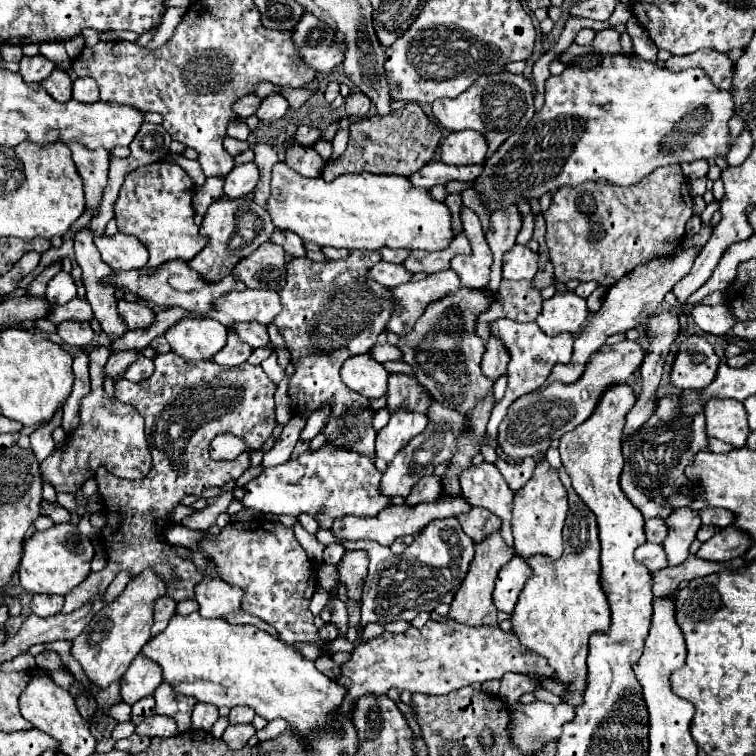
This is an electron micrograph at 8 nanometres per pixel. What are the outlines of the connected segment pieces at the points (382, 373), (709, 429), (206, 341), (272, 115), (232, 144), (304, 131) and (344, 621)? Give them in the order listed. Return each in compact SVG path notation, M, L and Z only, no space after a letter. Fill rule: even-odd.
M368 354L352 356L342 366L342 380L348 388L354 392L366 396L366 398L380 398L386 394L386 380L388 372L382 364L372 360Z
M712 398L706 404L706 436L728 442L736 448L746 444L750 434L748 412L738 400Z
M210 318L180 320L166 332L166 340L174 354L186 360L210 360L226 344L228 330Z
M272 94L272 96L268 96L268 98L262 100L262 106L258 108L256 116L258 116L260 120L274 122L274 120L282 118L282 116L286 114L286 110L288 110L288 102L286 102L286 98L280 96L280 94Z
M226 136L226 140L224 140L224 148L226 148L226 152L228 152L230 156L238 156L238 154L246 152L250 146L248 146L248 142L240 142L240 140L234 140L234 138Z
M298 126L296 134L294 134L294 140L302 146L312 146L318 138L320 138L320 130L312 128L312 126Z
M332 598L332 604L334 604L332 624L338 628L338 636L346 638L346 632L348 632L348 610L346 610L346 604L342 600L338 600L338 598Z

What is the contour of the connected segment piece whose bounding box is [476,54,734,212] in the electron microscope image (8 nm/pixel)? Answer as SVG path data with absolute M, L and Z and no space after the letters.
M636 54L604 56L600 68L590 70L570 64L560 76L550 76L546 80L544 108L530 124L522 132L512 134L506 144L486 160L484 172L476 180L476 190L492 212L494 208L516 204L520 196L528 200L540 198L544 192L554 192L566 184L578 186L588 180L608 180L618 186L632 186L660 166L726 156L732 144L728 130L728 120L732 116L732 94L716 88L704 70L698 68L672 72Z

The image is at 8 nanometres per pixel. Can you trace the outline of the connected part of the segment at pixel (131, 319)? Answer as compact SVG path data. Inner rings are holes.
M120 298L118 300L118 312L124 316L124 320L126 320L126 324L128 324L130 330L134 330L134 328L146 328L154 320L154 310L148 308L140 300L126 302L124 298Z

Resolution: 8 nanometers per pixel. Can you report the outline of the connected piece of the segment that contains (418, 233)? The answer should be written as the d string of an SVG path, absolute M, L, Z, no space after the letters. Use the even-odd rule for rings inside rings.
M278 162L272 170L272 196L268 200L268 212L272 216L272 222L276 228L282 228L282 230L290 230L294 234L298 234L302 240L308 240L308 242L316 242L318 246L332 246L332 248L348 248L348 250L380 250L384 246L388 248L410 248L410 250L444 250L452 238L454 238L454 232L452 232L452 218L450 218L450 210L444 202L438 202L430 196L430 190L426 188L416 188L410 184L408 178L404 176L378 176L378 174L368 174L368 172L362 172L362 174L342 174L338 176L336 180L332 182L324 182L322 178L304 178L300 176L298 172L294 172L292 168L288 168L284 162ZM390 244L428 244L428 246L390 246Z

